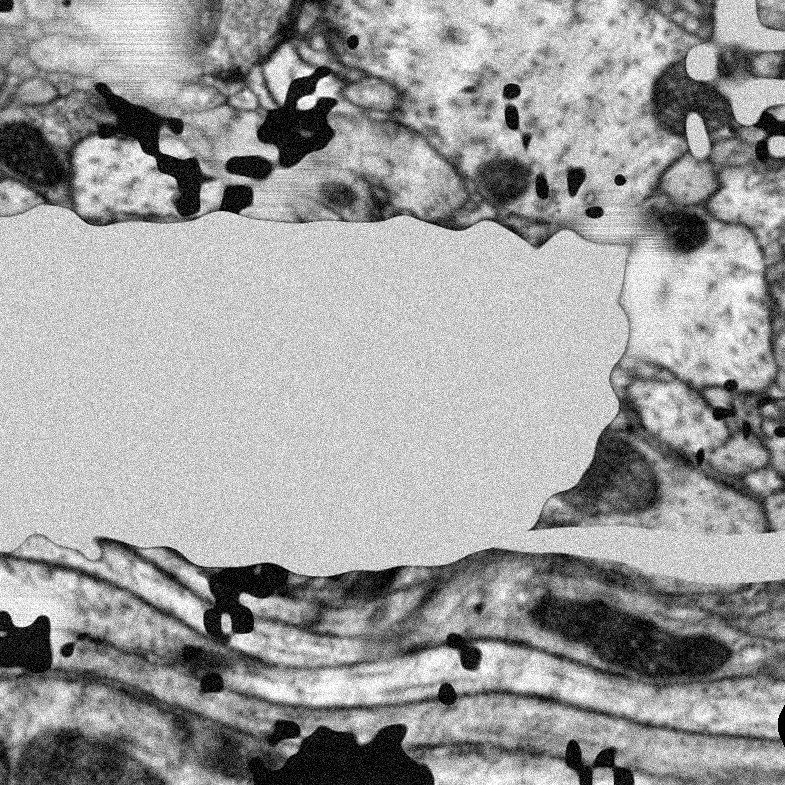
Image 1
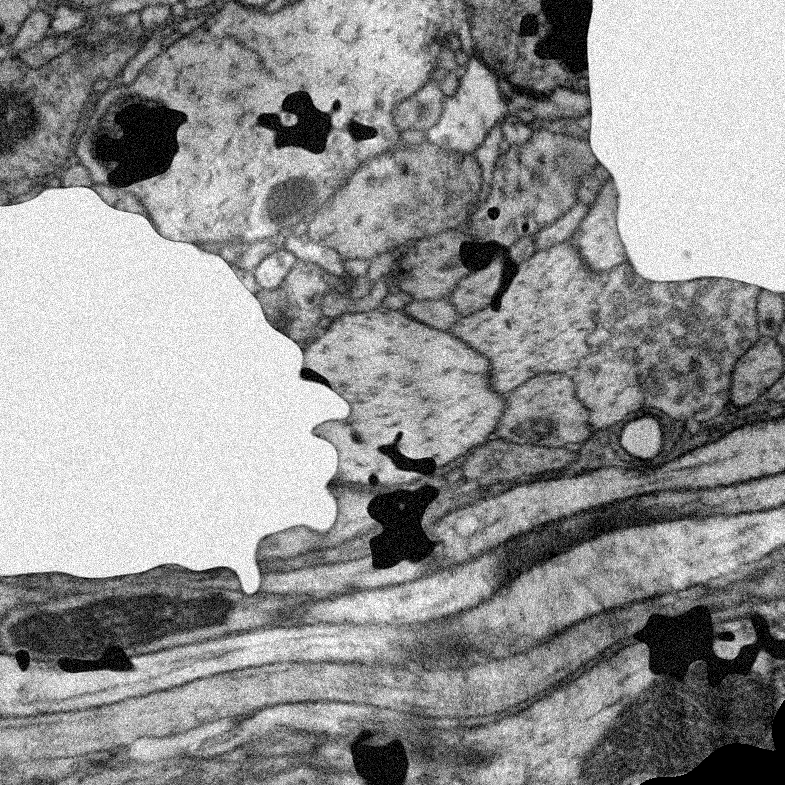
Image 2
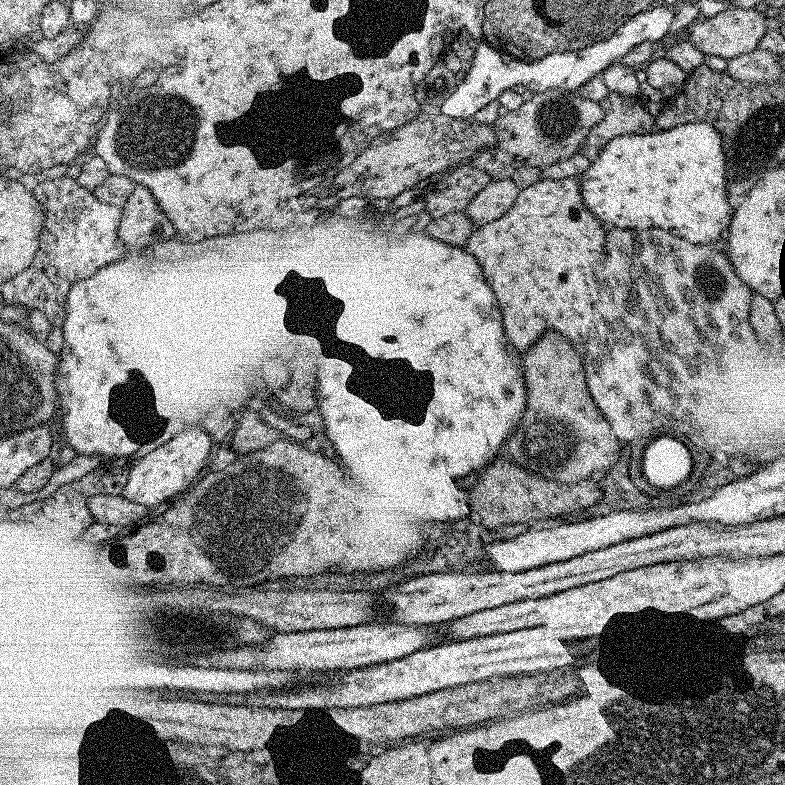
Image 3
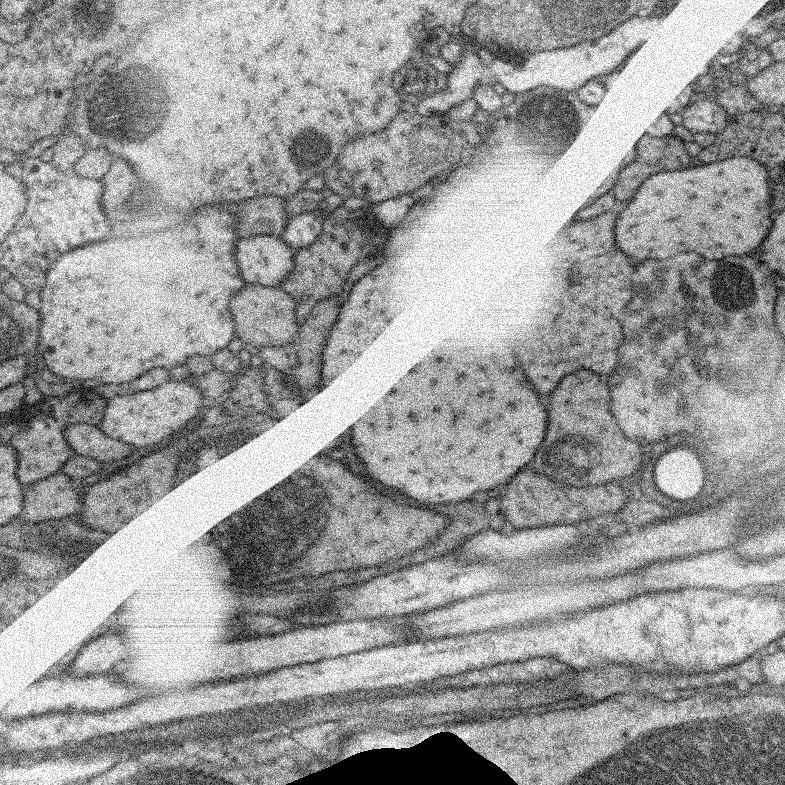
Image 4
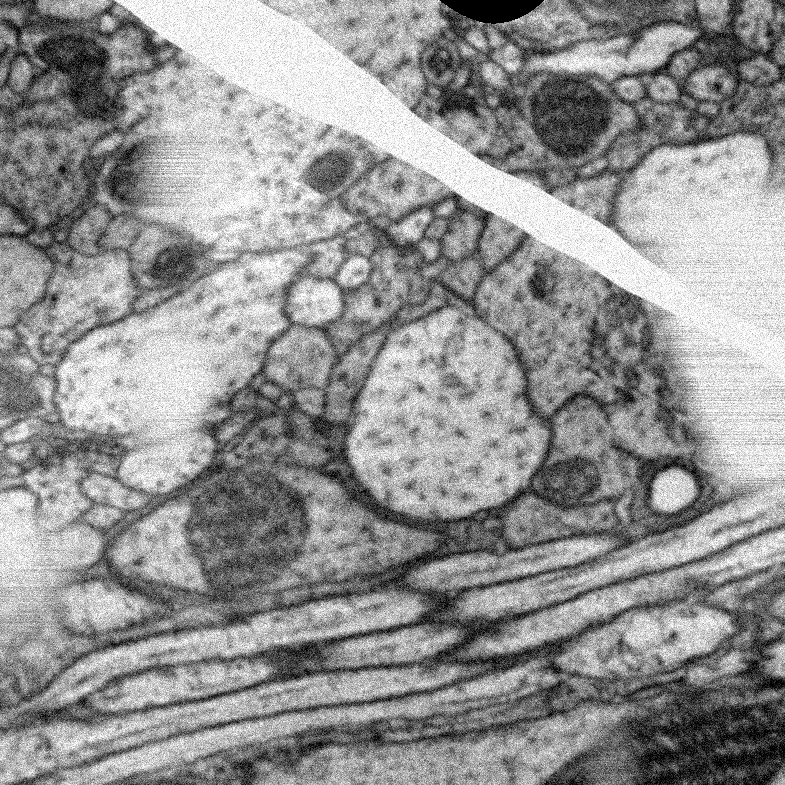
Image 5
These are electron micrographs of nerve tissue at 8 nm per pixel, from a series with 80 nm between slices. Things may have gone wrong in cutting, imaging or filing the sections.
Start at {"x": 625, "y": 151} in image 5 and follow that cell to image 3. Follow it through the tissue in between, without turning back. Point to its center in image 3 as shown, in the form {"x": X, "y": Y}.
{"x": 621, "y": 115}

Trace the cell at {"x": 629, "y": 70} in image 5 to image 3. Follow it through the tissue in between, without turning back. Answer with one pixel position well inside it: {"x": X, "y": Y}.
{"x": 489, "y": 77}

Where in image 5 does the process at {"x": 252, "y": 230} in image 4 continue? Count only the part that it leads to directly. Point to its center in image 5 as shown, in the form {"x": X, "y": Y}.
{"x": 331, "y": 255}

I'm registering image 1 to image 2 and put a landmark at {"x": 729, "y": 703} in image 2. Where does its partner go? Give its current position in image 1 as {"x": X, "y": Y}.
{"x": 52, "y": 762}

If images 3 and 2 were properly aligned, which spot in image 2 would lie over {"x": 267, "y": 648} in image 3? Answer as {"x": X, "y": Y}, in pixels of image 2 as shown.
{"x": 250, "y": 619}

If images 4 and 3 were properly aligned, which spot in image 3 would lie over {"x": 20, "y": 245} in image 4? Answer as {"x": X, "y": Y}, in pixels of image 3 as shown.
{"x": 50, "y": 272}

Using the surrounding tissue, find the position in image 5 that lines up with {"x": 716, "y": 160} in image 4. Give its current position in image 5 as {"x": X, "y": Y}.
{"x": 712, "y": 136}

